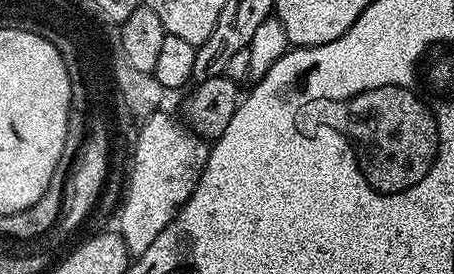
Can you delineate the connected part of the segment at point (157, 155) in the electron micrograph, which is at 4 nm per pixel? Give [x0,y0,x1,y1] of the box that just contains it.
[117,111,209,255]

